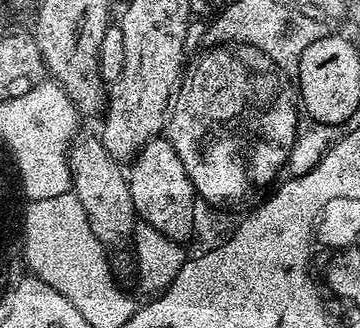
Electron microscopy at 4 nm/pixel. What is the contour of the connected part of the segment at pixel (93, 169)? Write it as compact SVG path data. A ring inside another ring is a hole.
M97 135L86 136L83 140L75 139L68 149L70 161L70 183L84 214L90 223L90 234L103 246L122 244L134 235L136 213L130 182L119 161L102 145Z

